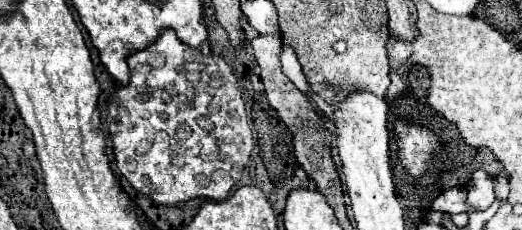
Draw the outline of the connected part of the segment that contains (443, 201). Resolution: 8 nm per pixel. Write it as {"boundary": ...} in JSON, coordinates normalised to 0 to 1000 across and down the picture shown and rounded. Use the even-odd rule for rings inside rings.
{"boundary":[[[868,813],[852,839],[845,839],[830,883],[826,883],[830,917],[849,917],[849,926],[883,926],[883,917],[898,917],[898,891],[891,883],[891,822]]]}

